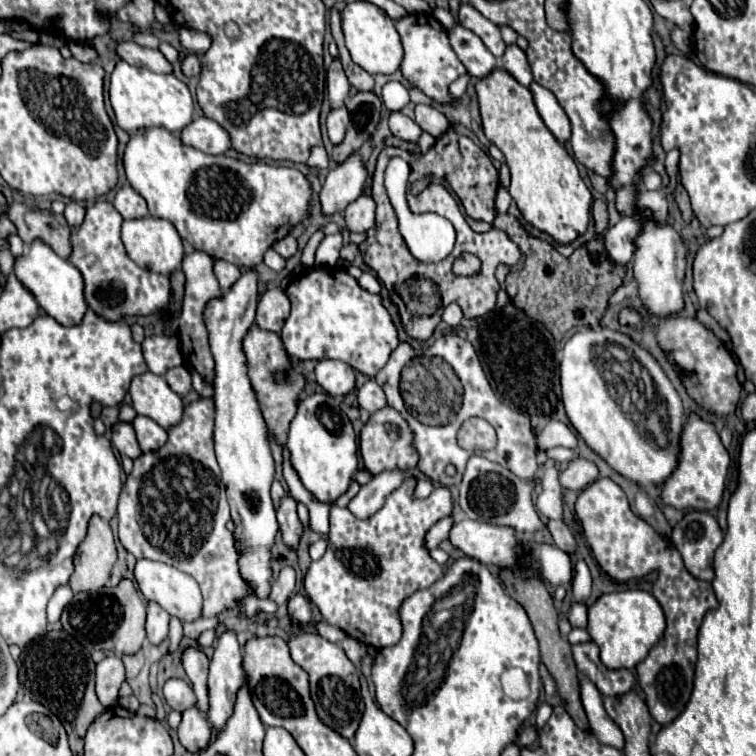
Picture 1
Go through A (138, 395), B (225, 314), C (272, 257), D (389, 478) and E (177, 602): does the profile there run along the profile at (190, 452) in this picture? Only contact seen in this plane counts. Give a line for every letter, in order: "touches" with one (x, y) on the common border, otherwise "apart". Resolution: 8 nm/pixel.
A: touches (178, 421)
B: touches (216, 459)
C: apart
D: apart
E: touches (182, 572)

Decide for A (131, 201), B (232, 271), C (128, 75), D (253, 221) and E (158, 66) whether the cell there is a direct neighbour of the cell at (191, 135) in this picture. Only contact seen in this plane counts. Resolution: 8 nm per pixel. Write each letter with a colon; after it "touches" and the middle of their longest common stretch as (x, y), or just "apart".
A: apart
B: apart
C: touches (187, 124)
D: touches (197, 148)
E: apart

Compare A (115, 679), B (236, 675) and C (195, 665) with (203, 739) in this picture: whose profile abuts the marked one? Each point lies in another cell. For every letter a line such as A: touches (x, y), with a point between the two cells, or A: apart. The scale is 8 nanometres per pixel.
A: apart
B: touches (207, 721)
C: touches (199, 710)

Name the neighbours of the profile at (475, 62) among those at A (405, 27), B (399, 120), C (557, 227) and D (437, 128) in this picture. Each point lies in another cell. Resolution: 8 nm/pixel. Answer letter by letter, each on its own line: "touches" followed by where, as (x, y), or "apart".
A: touches (455, 52)
B: apart
C: touches (490, 71)
D: apart

